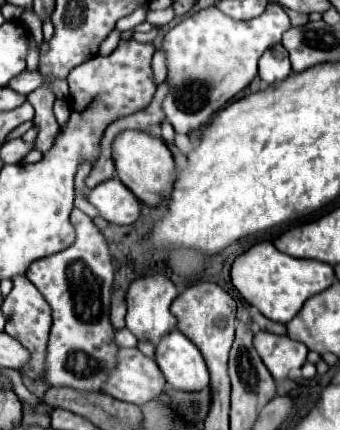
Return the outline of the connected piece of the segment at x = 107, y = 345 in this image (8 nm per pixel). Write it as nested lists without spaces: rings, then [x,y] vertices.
[[[79,209],[71,211],[77,239],[65,251],[35,261],[27,277],[41,291],[53,311],[53,327],[47,347],[45,383],[51,387],[73,387],[87,393],[101,391],[113,365],[117,365],[115,329],[109,321],[109,299],[115,267],[107,239],[95,223]]]

